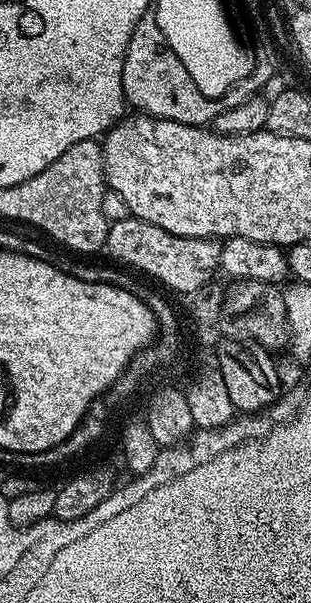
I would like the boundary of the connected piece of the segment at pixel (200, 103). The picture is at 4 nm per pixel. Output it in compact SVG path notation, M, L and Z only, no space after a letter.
M152 16L140 18L130 36L122 68L122 88L124 101L133 111L149 114L152 118L165 118L202 127L207 127L224 109L234 108L248 98L248 90L244 90L244 94L236 90L236 94L227 94L223 99L196 94L194 80L183 67L182 60L168 46L155 17Z

